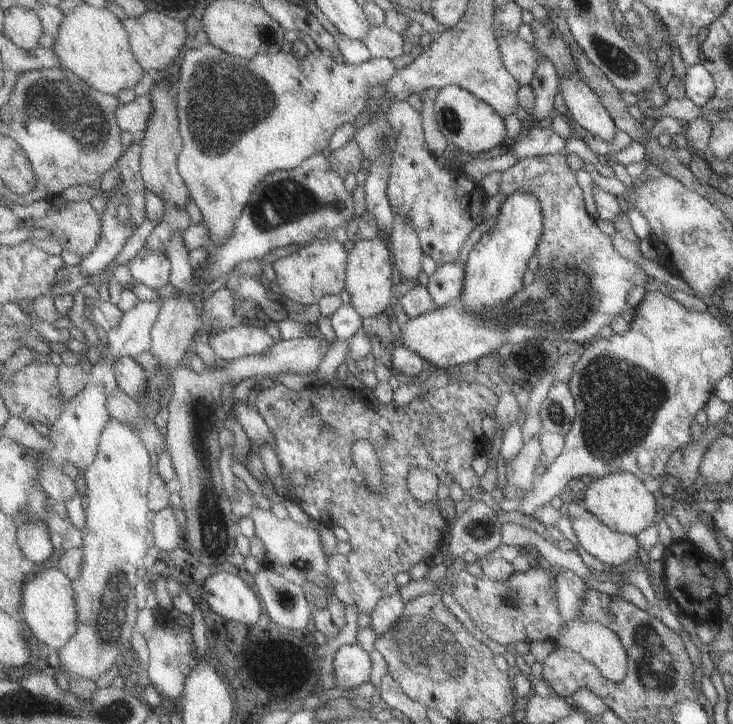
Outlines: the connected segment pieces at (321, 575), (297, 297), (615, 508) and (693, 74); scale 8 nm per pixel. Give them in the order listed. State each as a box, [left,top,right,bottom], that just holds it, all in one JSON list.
[[249,508,334,588],[273,237,350,306],[582,473,659,536],[683,63,715,107]]

